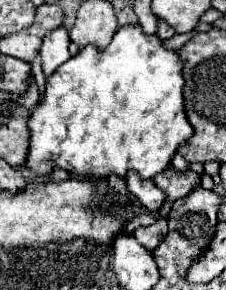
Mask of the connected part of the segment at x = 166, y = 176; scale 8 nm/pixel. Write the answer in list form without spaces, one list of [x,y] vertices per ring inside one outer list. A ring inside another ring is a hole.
[[[169,166],[161,174],[157,174],[153,182],[166,194],[165,204],[160,209],[161,216],[166,218],[171,210],[171,202],[177,198],[185,198],[185,194],[189,194],[193,186],[199,184],[199,174],[191,170],[179,172],[173,166]]]

